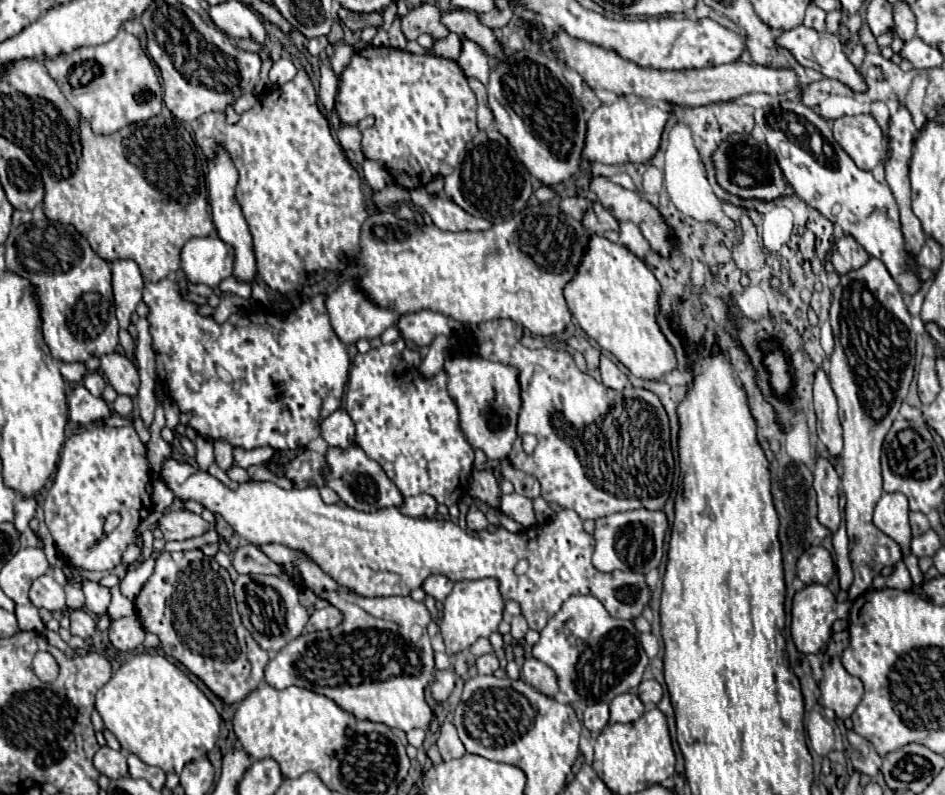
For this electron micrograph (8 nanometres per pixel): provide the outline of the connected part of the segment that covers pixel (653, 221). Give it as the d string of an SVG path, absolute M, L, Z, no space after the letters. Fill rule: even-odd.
M593 176L589 188L597 194L597 200L617 218L617 220L631 220L639 226L647 242L655 252L661 256L669 256L671 242L667 236L671 230L667 228L663 216L653 208L649 202L639 198L637 192L627 190L619 184L613 184L609 178Z

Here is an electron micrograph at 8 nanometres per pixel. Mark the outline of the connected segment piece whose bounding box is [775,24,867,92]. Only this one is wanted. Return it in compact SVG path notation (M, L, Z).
M801 24L801 26L795 26L795 28L787 30L787 32L779 32L777 38L775 38L775 42L777 42L781 48L789 50L801 66L813 68L813 70L821 72L821 74L827 76L827 78L841 80L841 82L845 82L849 88L853 88L853 90L857 90L857 92L863 92L863 90L867 88L865 82L863 82L863 78L861 78L859 72L855 70L855 66L853 66L853 64L849 62L849 58L845 56L843 44L841 44L839 36L829 34L829 32L821 32L821 34L819 34L817 30L805 28L805 26Z

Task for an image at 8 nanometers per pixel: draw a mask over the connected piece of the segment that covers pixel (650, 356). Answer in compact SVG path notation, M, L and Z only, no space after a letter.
M593 234L583 254L583 264L579 264L567 288L563 288L563 296L573 318L589 338L625 364L633 376L659 380L661 374L675 368L673 348L655 320L659 290L657 278L641 258L623 244Z

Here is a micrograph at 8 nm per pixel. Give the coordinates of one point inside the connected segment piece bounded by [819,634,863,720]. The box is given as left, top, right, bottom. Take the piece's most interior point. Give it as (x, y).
(839, 691)

